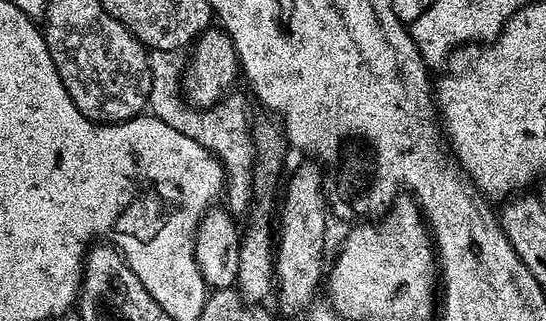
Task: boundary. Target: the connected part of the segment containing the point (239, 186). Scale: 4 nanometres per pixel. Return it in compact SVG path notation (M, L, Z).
M155 49L149 53L151 67L151 91L149 92L148 112L154 117L163 119L167 127L175 127L175 131L183 131L183 135L191 135L195 143L213 153L225 166L224 192L229 193L230 214L244 214L251 204L251 190L253 187L253 135L249 109L241 97L226 95L217 102L205 108L197 108L185 100L179 88L179 71L184 70L186 58L176 49L163 51Z

